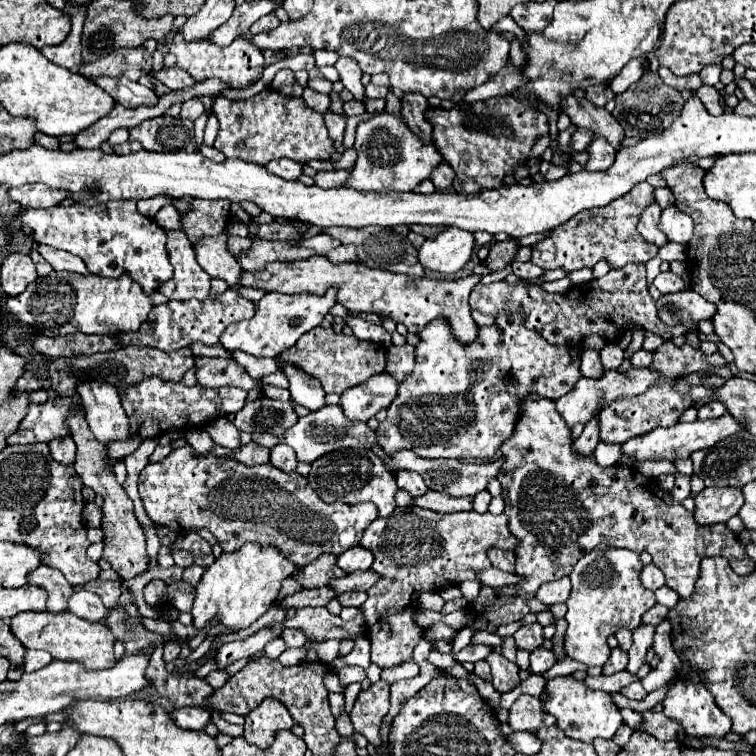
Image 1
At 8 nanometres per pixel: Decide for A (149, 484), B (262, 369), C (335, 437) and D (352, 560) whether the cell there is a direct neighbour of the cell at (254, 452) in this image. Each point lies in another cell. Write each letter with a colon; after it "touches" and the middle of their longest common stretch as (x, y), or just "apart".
A: touches (238, 460)
B: apart
C: apart
D: apart

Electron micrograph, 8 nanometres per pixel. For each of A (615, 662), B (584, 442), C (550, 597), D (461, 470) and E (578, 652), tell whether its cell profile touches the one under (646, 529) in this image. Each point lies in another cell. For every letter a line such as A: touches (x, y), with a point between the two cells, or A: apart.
A: apart
B: touches (579, 452)
C: touches (547, 582)
D: touches (499, 468)
E: touches (605, 545)

